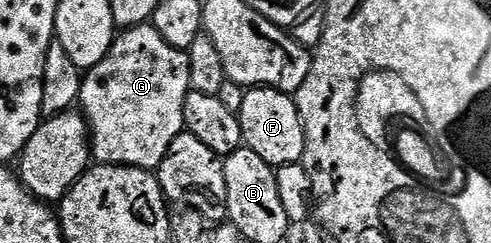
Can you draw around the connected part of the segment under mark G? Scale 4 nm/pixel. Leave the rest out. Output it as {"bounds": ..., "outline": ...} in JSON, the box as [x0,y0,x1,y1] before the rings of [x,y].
{"bounds":[78,22,193,170],"outline":[[[148,22],[138,25],[136,28],[123,29],[116,39],[113,40],[112,49],[106,54],[106,58],[102,58],[102,62],[98,62],[98,66],[87,69],[80,86],[78,104],[82,109],[84,119],[88,121],[91,159],[96,164],[117,164],[118,166],[126,166],[127,168],[147,168],[149,170],[159,169],[160,163],[163,162],[170,150],[170,142],[174,142],[174,138],[178,138],[178,134],[185,131],[183,106],[191,91],[193,89],[191,84],[190,56],[185,49],[170,46],[170,42],[166,42],[166,38],[162,38],[162,34],[158,34],[158,30]]]}

